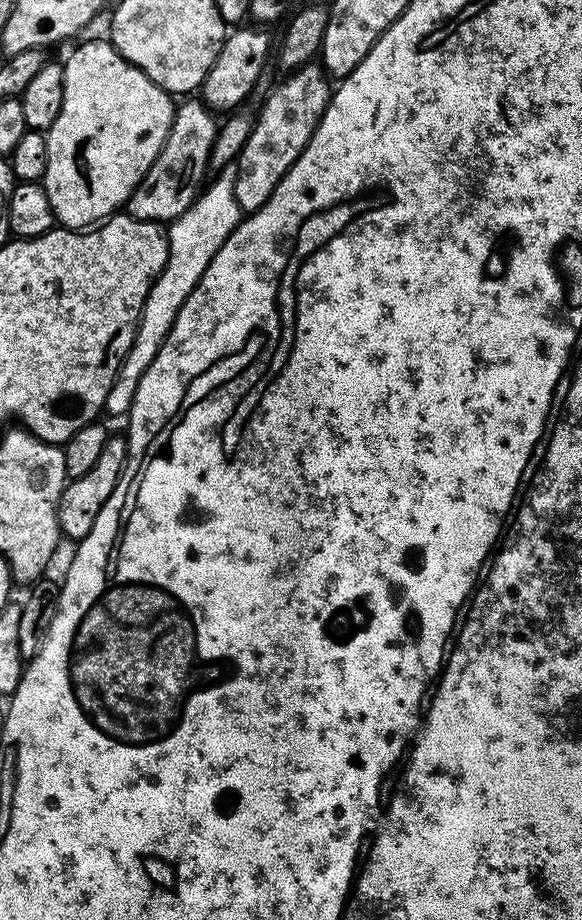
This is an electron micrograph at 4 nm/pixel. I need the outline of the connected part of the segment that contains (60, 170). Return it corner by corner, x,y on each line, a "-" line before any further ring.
107,39
88,40
78,45
63,65
62,110
58,110
54,126
46,133
48,161
42,183
57,221
69,230
84,230
113,215
119,204
127,205
129,196
138,182
142,182
146,170
150,170
154,158
158,158
170,134
174,103
169,93
142,74
142,70
126,62

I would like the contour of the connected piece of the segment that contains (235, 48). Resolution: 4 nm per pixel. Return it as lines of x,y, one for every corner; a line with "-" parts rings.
237,27
225,35
222,50
218,50
218,58
214,58
214,66
210,66
204,83
198,89
203,104
213,113
221,114
220,112
224,112
223,114
228,114
243,105
240,103
251,94
260,75
264,72
264,63
268,60
268,51
271,48
273,51
274,40
271,40
264,33
267,31
263,27
244,27

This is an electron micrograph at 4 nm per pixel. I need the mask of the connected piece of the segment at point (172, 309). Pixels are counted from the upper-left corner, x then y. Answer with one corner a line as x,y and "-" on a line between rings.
230,163
211,177
210,183
197,196
196,201
174,221
174,228
180,236
169,235
168,261
162,274
148,291
140,321
136,323
134,342
126,358
120,363
118,374
110,386
110,394
106,394
104,412
107,415
127,417
138,382
142,382
142,374
146,374
150,362
154,362
158,350
166,342
178,310
182,310
186,298
194,290
194,286
198,286
202,274
206,274
206,266
210,266
214,254
222,250
226,238
230,238
232,231
240,225
242,213
234,194
235,181
236,166
235,163

